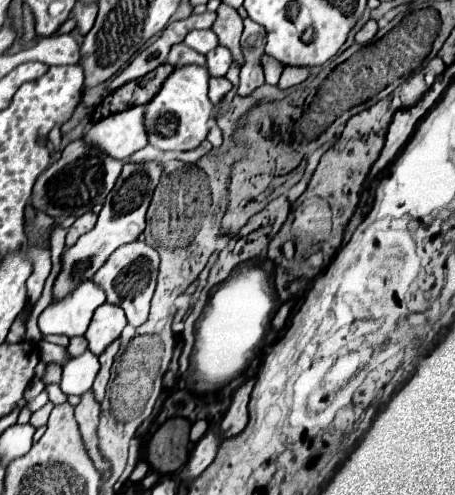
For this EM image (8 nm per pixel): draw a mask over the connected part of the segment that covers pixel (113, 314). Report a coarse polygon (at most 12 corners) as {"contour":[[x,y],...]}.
{"contour":[[101,304],[85,332],[89,350],[101,354],[125,328],[125,312]]}

